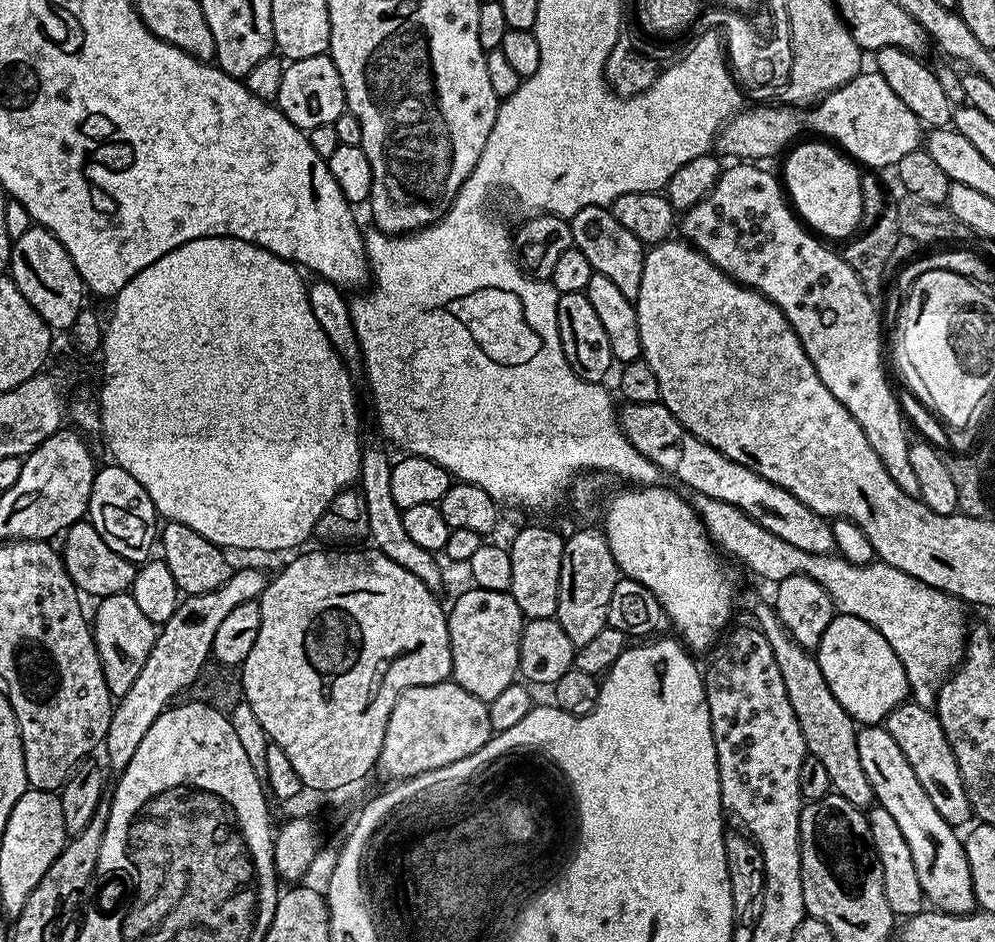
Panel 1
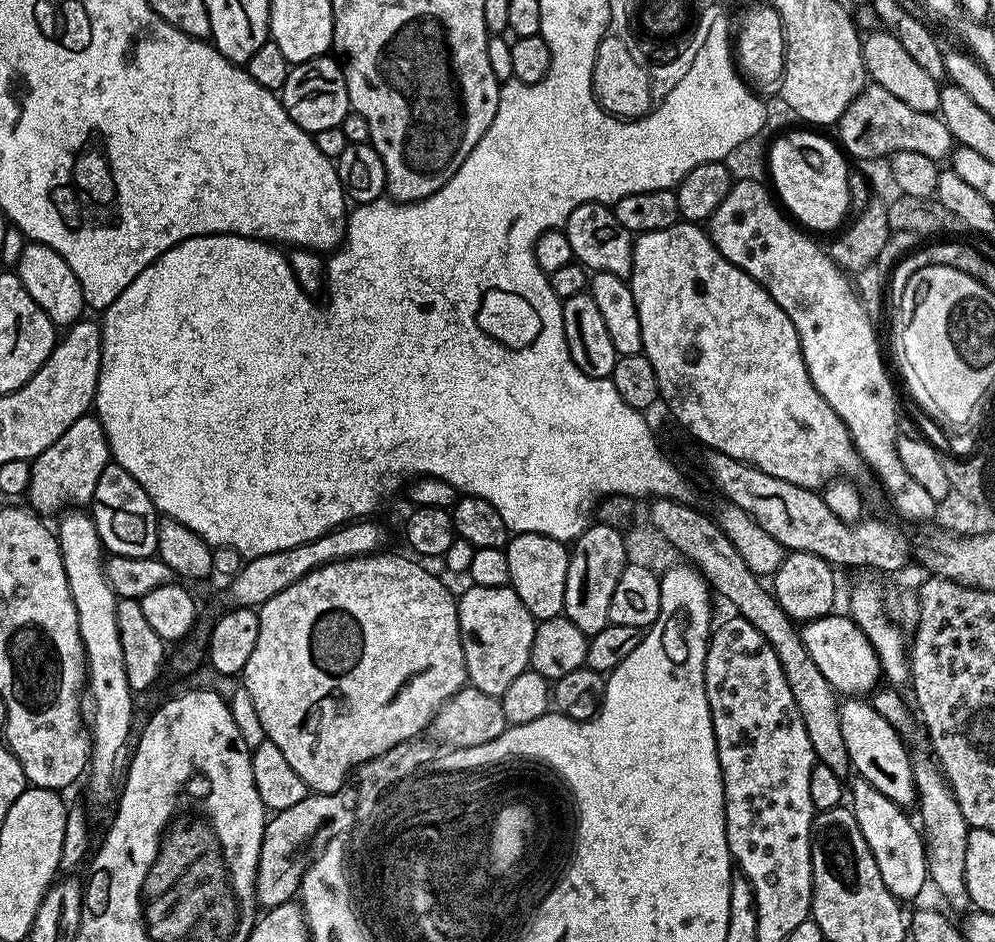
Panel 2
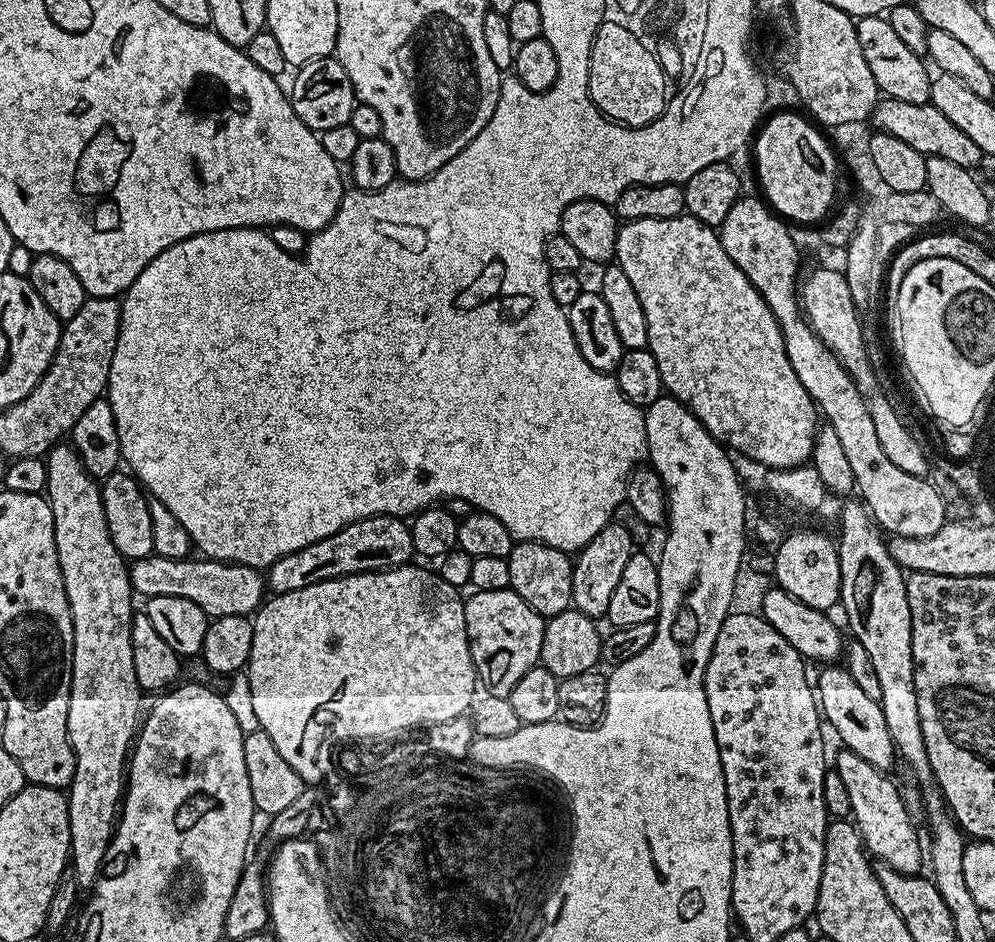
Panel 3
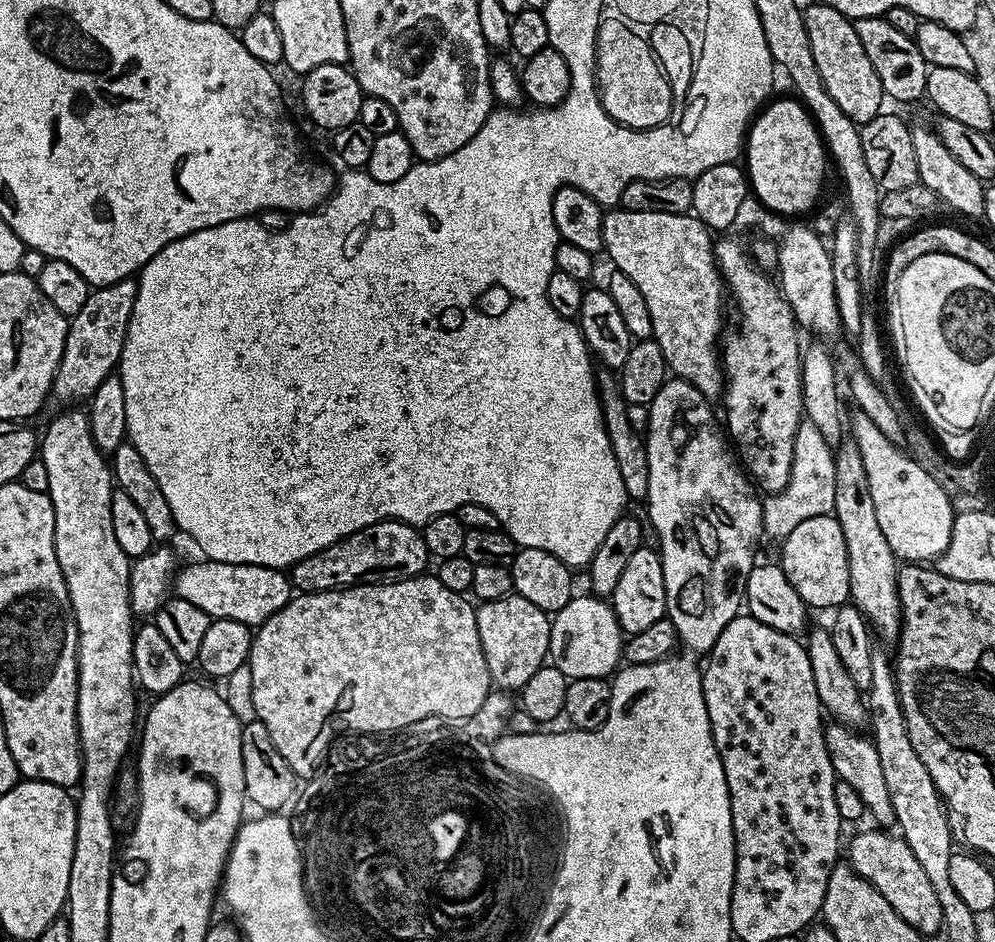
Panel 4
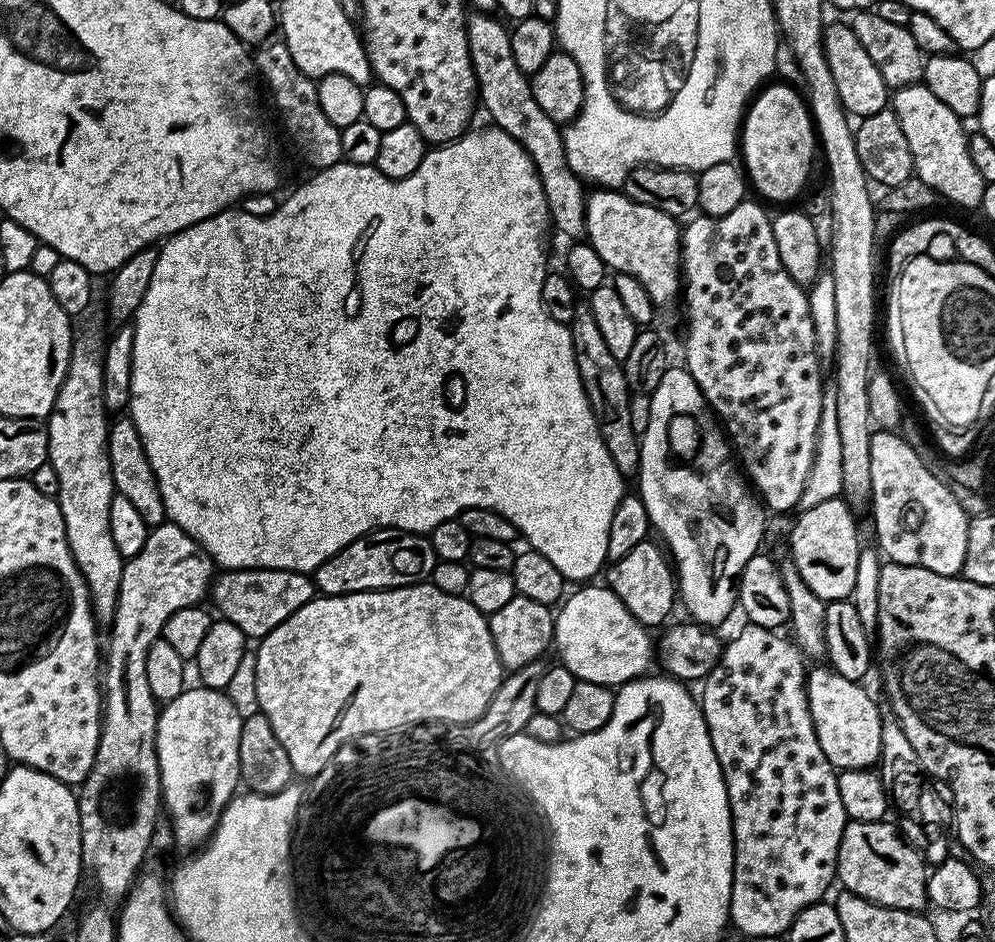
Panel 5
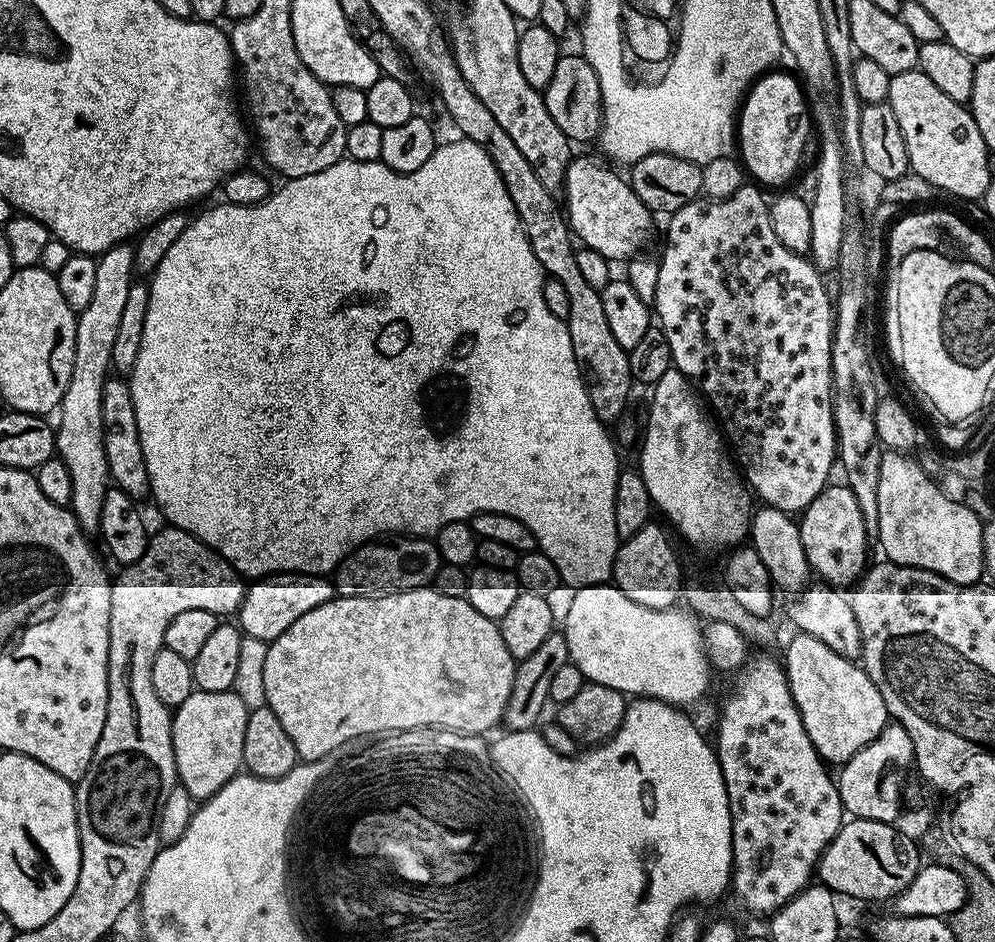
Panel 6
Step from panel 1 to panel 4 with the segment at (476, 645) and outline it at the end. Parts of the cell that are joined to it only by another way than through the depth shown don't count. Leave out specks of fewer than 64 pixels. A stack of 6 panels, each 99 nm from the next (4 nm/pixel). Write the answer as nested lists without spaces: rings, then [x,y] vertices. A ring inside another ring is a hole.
[[[515,594],[497,600],[483,601],[476,608],[478,638],[482,642],[482,654],[486,654],[486,670],[490,670],[493,685],[500,690],[519,690],[530,682],[530,677],[544,667],[549,659],[549,613],[538,610],[534,602]]]

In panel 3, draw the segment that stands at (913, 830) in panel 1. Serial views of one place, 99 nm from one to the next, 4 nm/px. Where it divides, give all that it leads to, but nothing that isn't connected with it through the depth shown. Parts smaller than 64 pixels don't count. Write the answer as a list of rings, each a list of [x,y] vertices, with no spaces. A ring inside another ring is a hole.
[[[824,666],[820,672],[820,681],[814,684],[818,697],[818,707],[826,721],[827,727],[836,731],[843,747],[849,752],[858,754],[858,758],[866,758],[870,766],[881,770],[891,769],[891,764],[898,760],[895,742],[890,738],[890,730],[886,730],[886,714],[880,701],[868,695],[850,678],[847,667]]]

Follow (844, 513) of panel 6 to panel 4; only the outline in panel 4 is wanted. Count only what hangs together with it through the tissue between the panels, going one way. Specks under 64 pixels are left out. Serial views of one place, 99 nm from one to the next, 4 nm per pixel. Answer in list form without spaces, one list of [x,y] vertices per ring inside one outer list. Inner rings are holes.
[[[835,515],[809,518],[799,523],[782,541],[782,547],[778,557],[780,569],[809,609],[835,610],[849,603],[850,562],[846,558],[846,538],[842,538],[842,526],[838,526]]]

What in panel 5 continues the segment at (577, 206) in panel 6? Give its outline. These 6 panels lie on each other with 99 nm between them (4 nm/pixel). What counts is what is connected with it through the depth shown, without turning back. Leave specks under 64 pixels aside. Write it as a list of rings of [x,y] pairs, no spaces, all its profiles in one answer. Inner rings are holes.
[[[604,186],[593,192],[596,193],[588,196],[586,206],[587,243],[592,244],[594,250],[598,250],[602,262],[606,262],[606,266],[613,273],[621,272],[630,274],[630,278],[638,278],[638,282],[642,282],[642,286],[646,286],[646,292],[650,294],[650,298],[657,306],[672,304],[675,300],[677,303],[682,292],[682,265],[680,262],[682,228],[677,217],[666,214],[662,210],[654,210],[654,206],[642,206],[631,200],[623,190],[613,190],[611,187]]]

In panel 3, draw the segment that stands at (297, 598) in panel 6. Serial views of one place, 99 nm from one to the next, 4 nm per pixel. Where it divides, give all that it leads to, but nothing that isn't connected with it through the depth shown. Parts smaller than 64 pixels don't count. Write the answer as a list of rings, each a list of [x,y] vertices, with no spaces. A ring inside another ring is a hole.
[[[153,554],[131,561],[128,577],[132,583],[133,593],[141,598],[150,596],[190,598],[190,602],[202,606],[202,610],[210,618],[217,616],[251,617],[265,599],[266,580],[257,569],[211,558],[192,559],[175,560]]]

